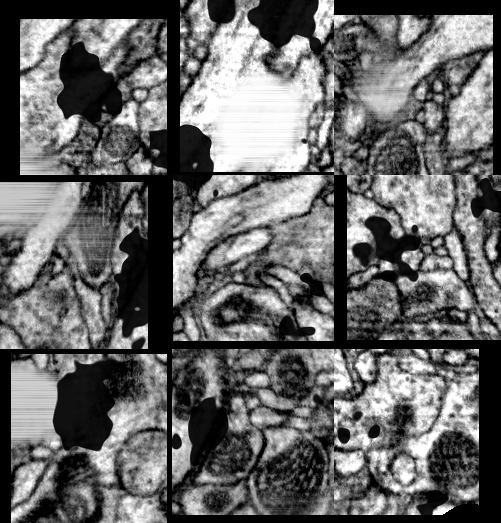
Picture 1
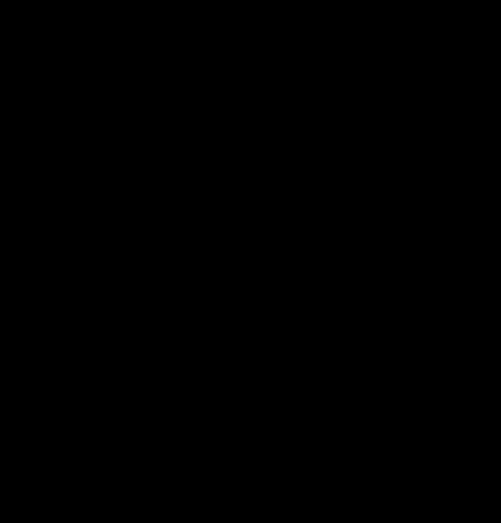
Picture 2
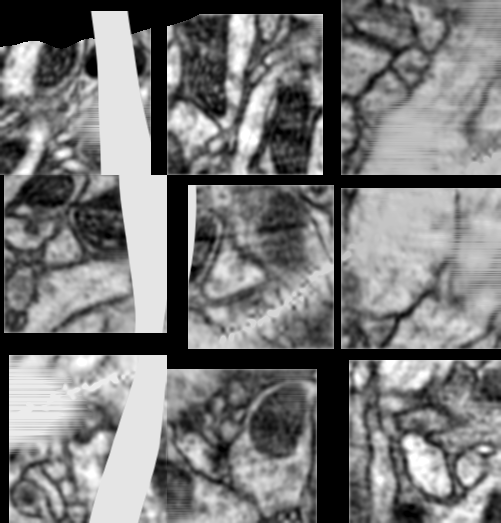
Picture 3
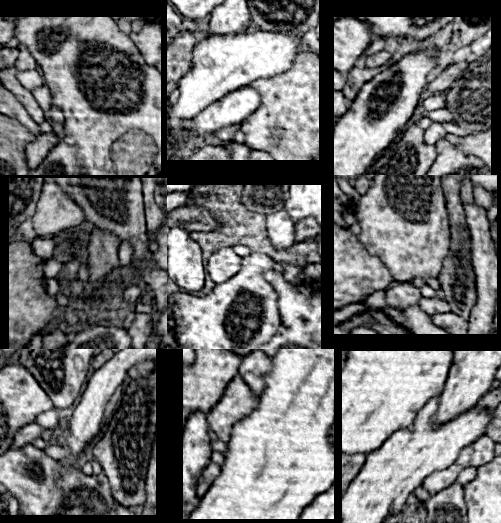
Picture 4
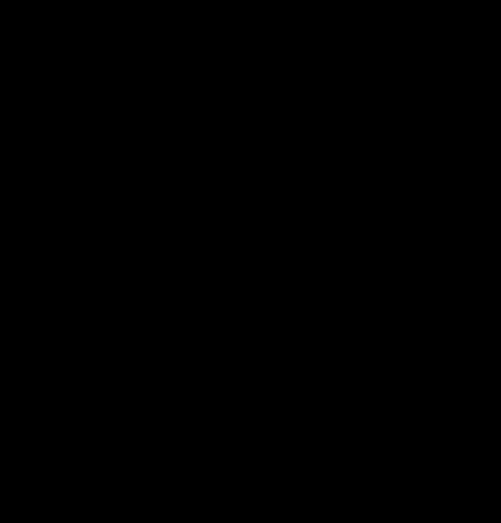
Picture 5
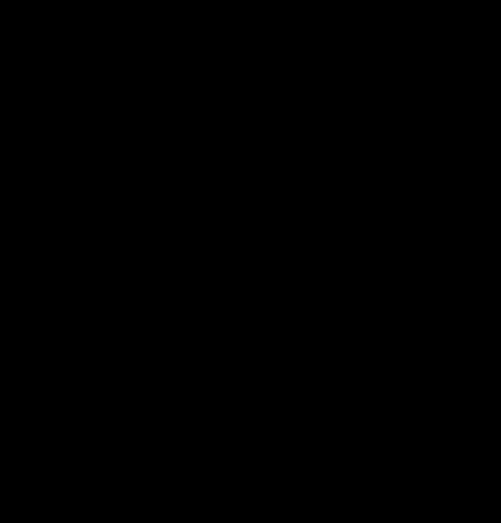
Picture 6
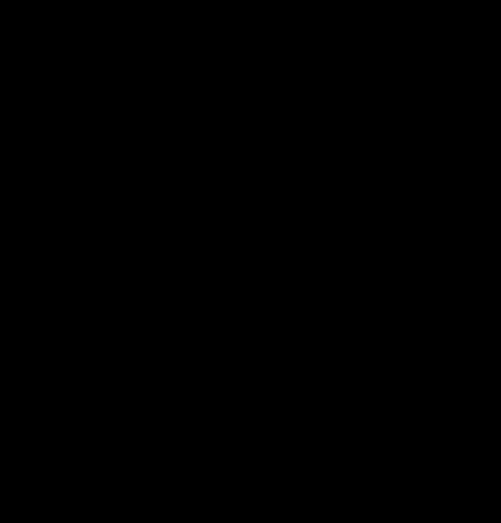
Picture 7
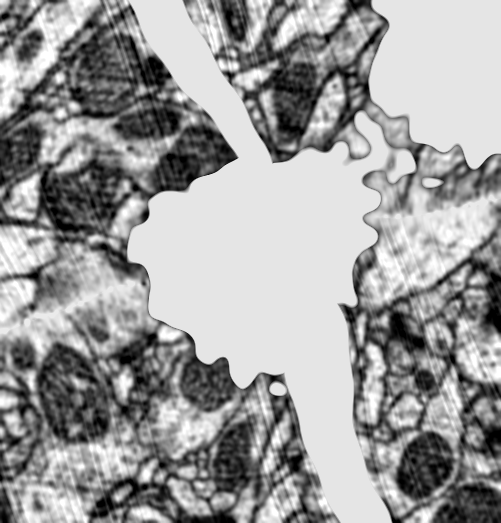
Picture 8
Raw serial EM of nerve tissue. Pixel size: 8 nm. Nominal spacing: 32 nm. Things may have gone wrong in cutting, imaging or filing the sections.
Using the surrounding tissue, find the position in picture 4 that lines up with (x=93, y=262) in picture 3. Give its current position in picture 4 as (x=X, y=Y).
(x=259, y=34)

